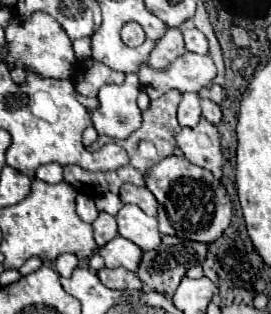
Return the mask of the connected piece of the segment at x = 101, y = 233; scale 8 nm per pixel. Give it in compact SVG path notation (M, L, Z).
M99 212L99 218L93 222L93 232L95 232L95 242L97 246L103 246L105 242L109 242L111 238L117 236L117 224L115 224L115 216L107 214L107 212Z

